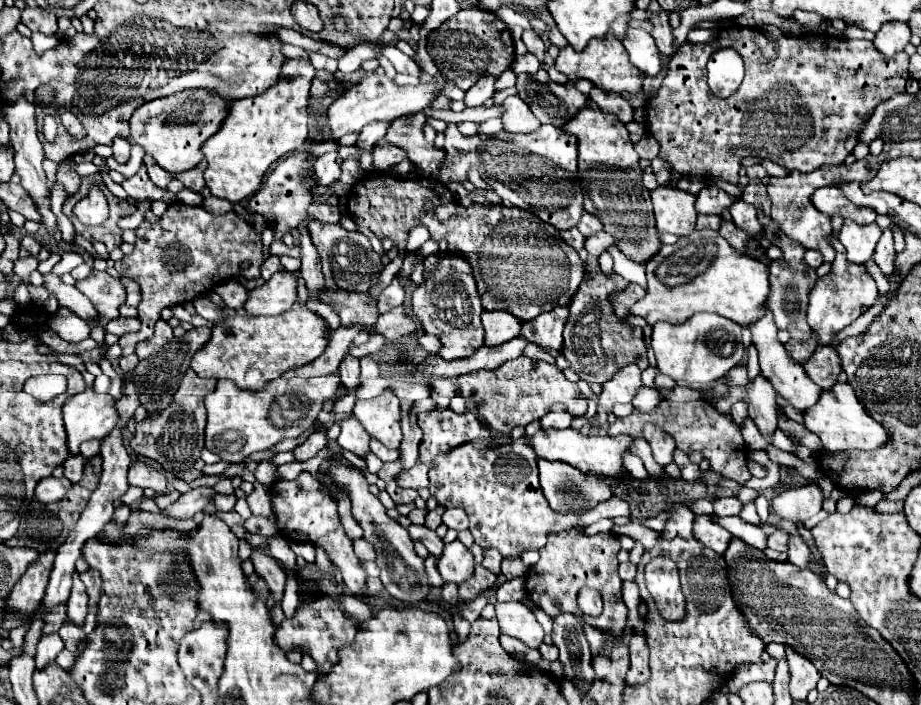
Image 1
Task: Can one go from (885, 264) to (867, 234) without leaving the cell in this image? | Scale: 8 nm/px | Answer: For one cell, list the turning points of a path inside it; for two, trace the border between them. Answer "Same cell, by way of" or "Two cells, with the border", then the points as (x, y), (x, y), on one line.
Two cells, with the border (872, 259), (877, 243), (879, 242), (881, 235), (883, 234), (883, 230)

